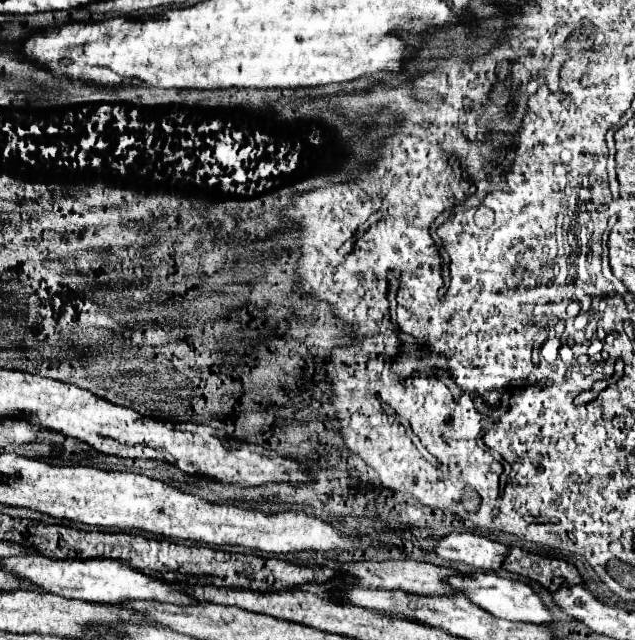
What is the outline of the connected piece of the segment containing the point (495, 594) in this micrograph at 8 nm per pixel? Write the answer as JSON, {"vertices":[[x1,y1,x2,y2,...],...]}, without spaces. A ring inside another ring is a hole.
{"vertices":[[469,571,467,577,449,577,451,587,461,589,473,603,483,607,485,611,493,611,495,617,499,619,509,619,509,621,523,621,523,623,551,623,553,615,539,597,539,593,529,585,519,579,505,579,495,573,481,573,481,571]]}

